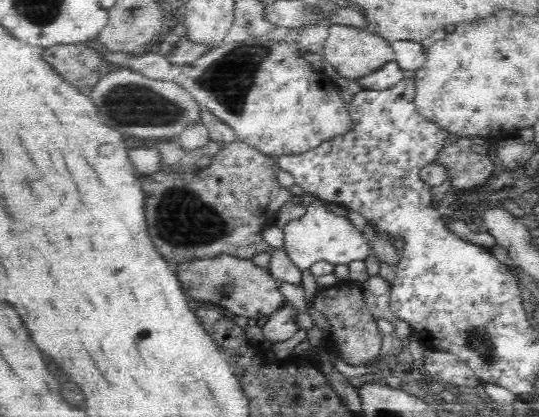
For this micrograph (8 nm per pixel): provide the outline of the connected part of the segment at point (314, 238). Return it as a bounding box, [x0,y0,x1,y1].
[284,202,373,270]

